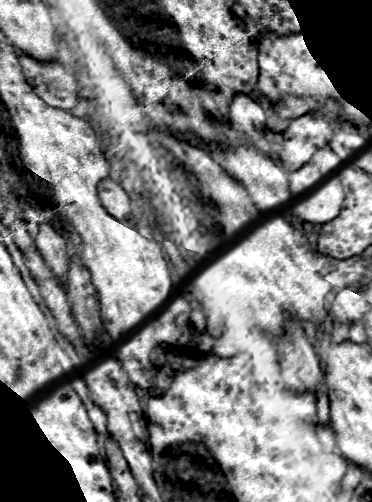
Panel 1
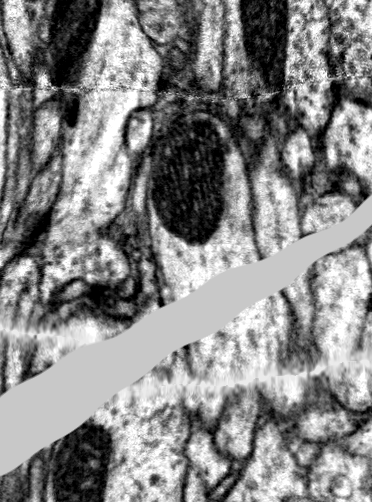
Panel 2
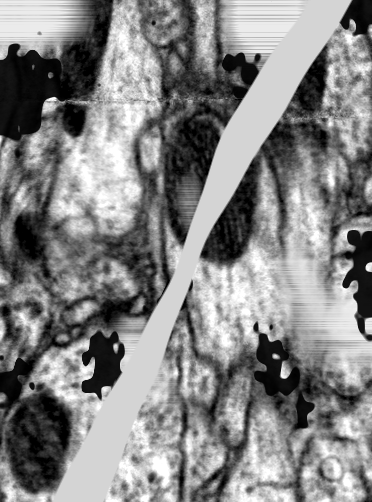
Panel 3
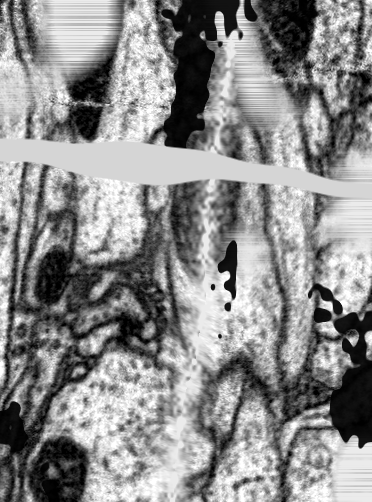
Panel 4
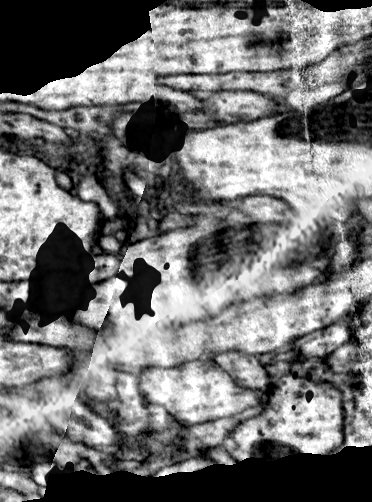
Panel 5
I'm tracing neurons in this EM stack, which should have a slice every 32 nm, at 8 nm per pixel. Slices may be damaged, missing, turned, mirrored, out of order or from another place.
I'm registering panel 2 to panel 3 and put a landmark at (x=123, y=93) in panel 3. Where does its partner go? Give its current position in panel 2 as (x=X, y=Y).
(x=116, y=81)

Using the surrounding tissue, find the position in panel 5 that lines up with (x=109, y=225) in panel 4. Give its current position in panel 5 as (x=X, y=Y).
(x=219, y=162)

